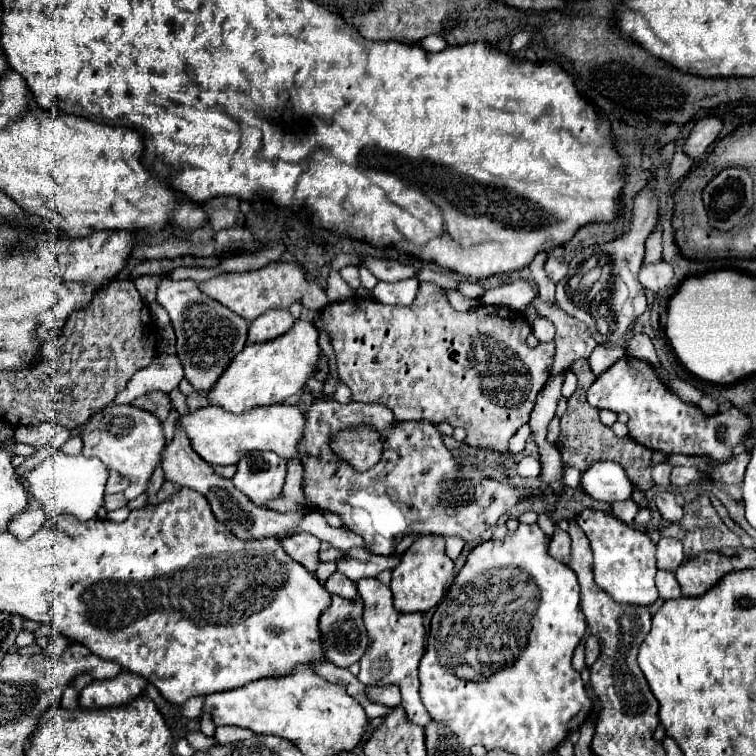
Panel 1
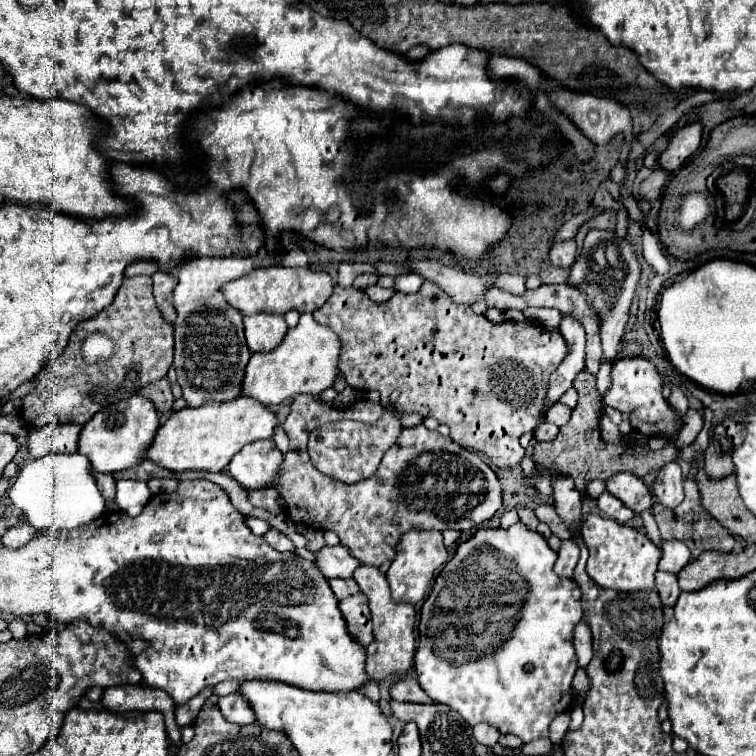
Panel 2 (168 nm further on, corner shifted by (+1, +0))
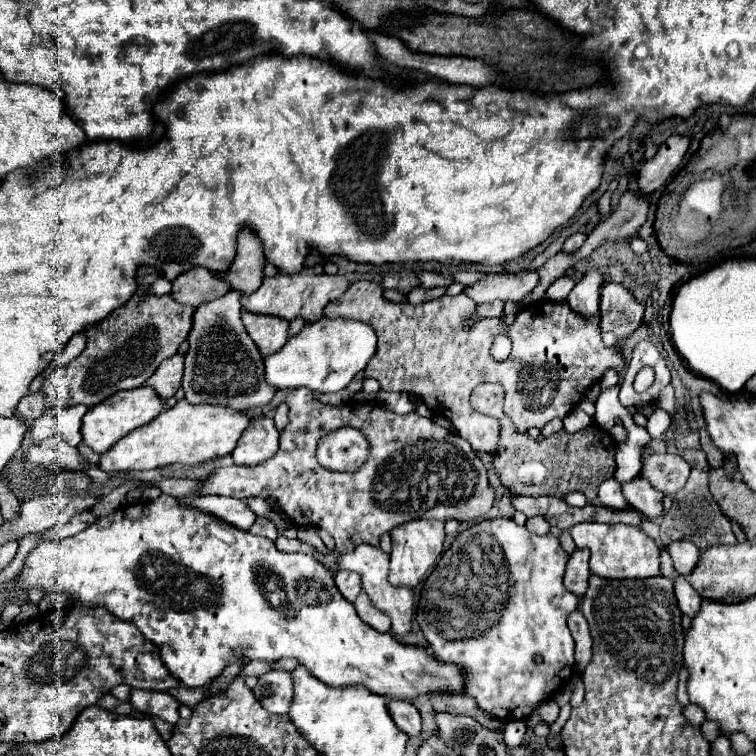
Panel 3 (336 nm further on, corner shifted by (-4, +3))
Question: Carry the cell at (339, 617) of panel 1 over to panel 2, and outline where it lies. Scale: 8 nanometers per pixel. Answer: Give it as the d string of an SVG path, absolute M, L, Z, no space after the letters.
M362 592L340 600L340 610L346 620L348 634L360 644L368 646L372 642L372 620L370 620L370 608L366 602L366 596Z

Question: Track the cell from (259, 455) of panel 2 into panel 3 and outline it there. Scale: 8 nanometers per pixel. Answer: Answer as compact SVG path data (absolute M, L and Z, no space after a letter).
M255 417L251 419L249 427L237 441L231 457L239 465L253 465L263 463L279 449L279 431L269 417Z

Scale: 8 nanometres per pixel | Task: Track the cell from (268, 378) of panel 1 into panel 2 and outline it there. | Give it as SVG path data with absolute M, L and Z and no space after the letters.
M302 314L302 320L296 328L286 332L286 338L270 352L254 352L244 370L244 380L240 384L242 396L248 396L262 406L282 404L288 398L296 398L298 394L318 396L322 390L330 388L338 374L338 354L340 342L336 334L314 322L310 314Z

